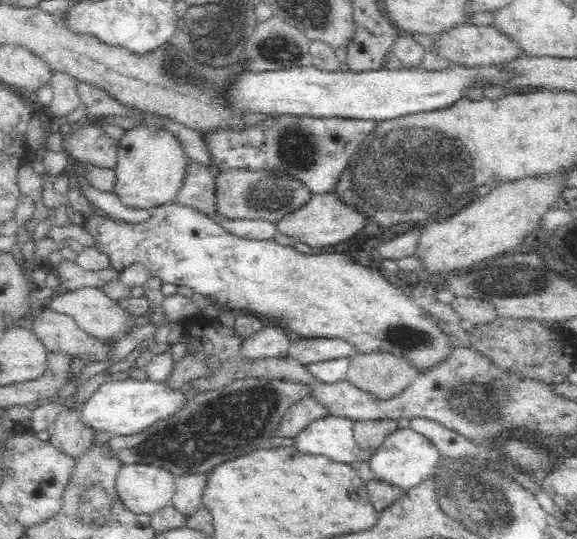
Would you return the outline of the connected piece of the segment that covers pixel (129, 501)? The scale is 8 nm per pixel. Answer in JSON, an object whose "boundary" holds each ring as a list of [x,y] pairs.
{"boundary":[[[124,464],[117,475],[116,490],[124,506],[134,512],[151,515],[171,504],[176,475],[162,464]]]}

